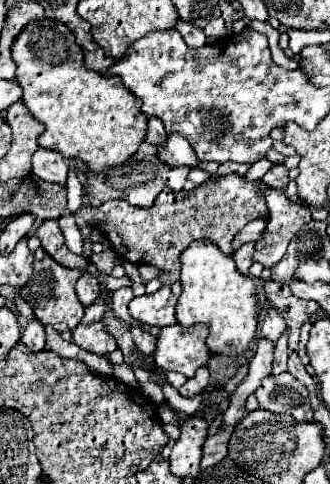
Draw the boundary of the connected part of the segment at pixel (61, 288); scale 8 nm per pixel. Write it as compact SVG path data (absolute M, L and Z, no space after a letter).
M38 249L34 253L32 275L30 275L28 283L20 289L20 297L34 309L34 317L42 325L52 325L58 333L72 331L80 323L80 319L84 315L84 305L78 301L76 291L74 291L74 283L78 281L80 275L82 273L78 269L62 267L44 249Z

